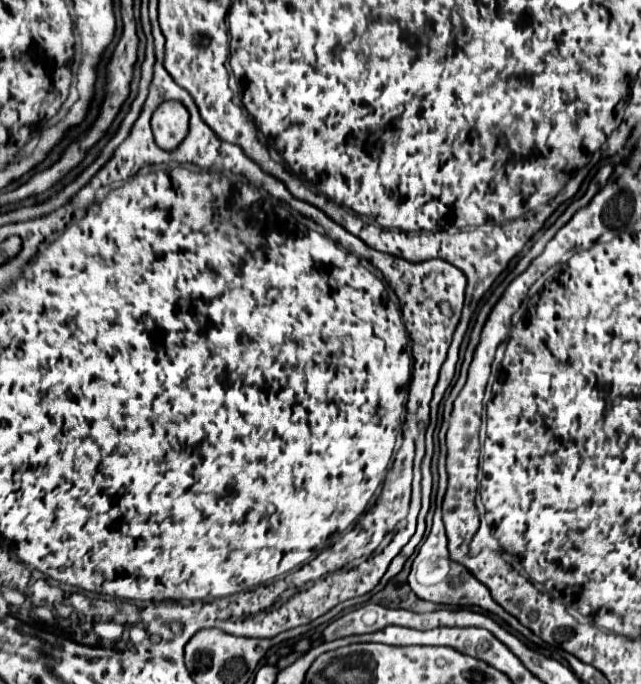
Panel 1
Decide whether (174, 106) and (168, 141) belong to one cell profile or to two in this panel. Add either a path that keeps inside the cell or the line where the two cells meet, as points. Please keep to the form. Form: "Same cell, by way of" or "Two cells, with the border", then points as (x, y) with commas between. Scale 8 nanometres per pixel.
Same cell, by way of (165, 140)

